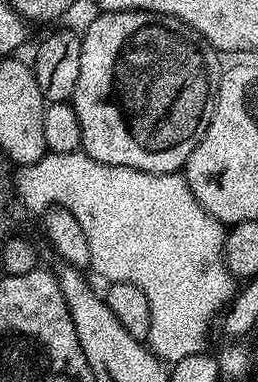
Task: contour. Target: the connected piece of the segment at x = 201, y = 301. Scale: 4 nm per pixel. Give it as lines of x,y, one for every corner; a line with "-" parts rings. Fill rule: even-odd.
82,150
51,154
47,152
36,164
21,167
22,202
30,210
45,211
48,204
63,206
80,220
84,236
88,236
92,270
107,283
136,284
152,308
152,328
148,345
157,358
167,364
184,360
207,349
206,337
216,316
225,311
236,293
236,280
226,271
222,253
227,227
213,218
192,196
181,173
149,174
123,166
109,166
88,157

